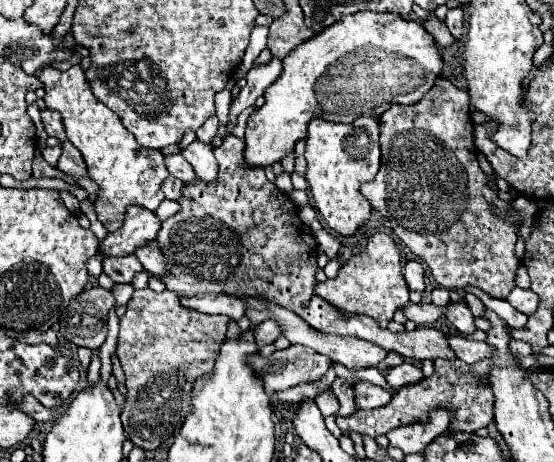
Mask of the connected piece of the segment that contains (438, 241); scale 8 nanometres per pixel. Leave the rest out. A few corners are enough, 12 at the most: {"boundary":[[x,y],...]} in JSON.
{"boundary":[[439,78],[381,118],[369,204],[441,288],[515,286],[515,228]]}

